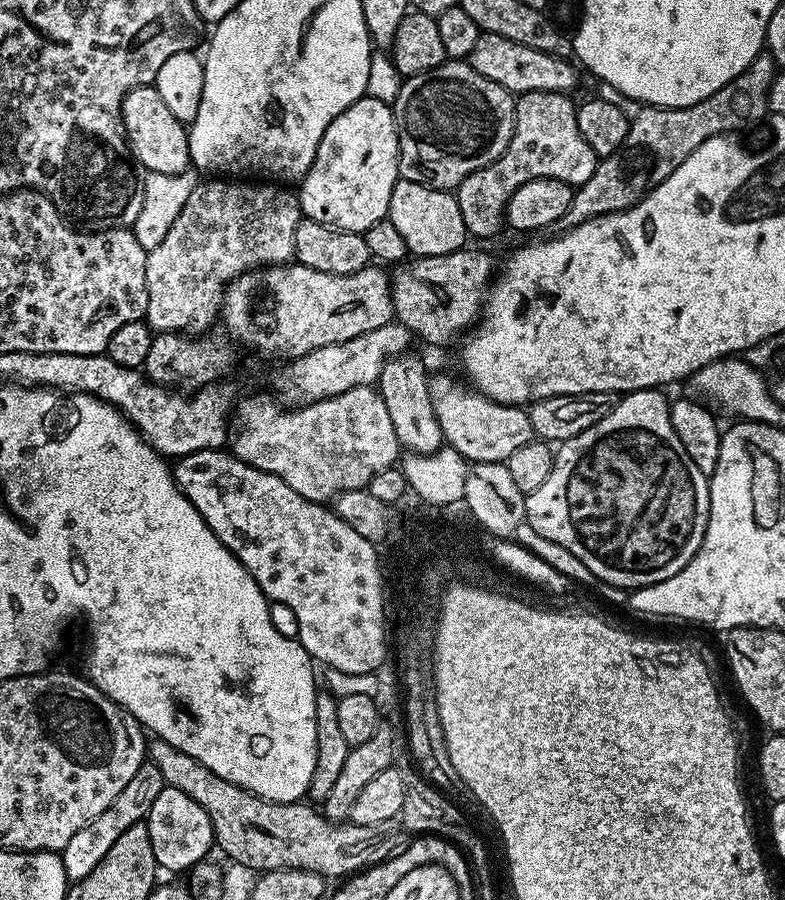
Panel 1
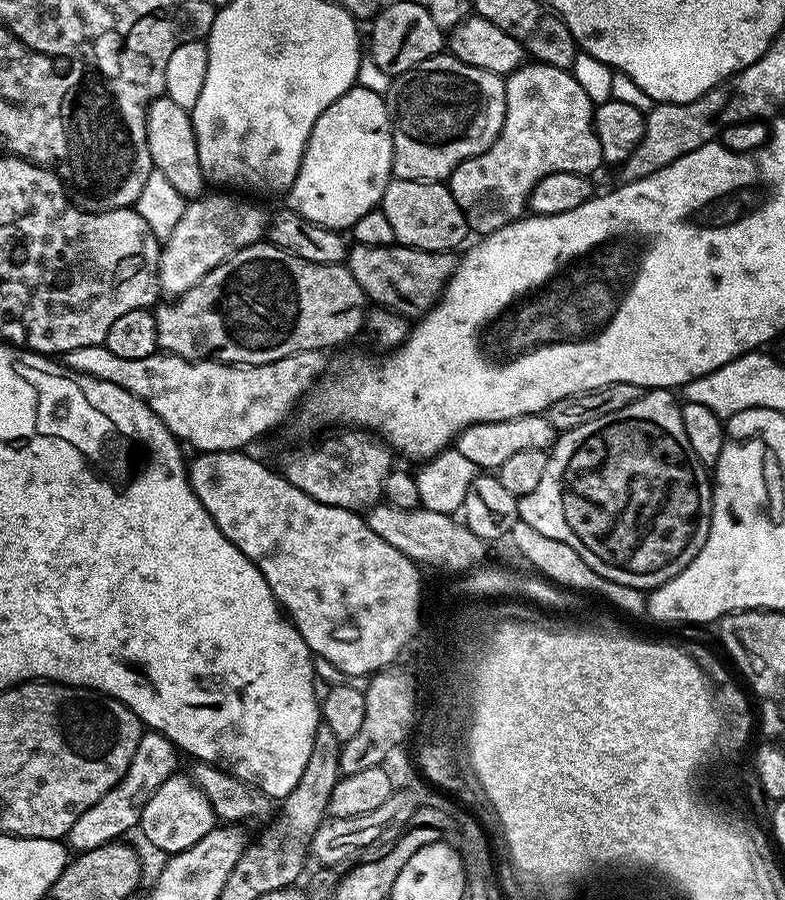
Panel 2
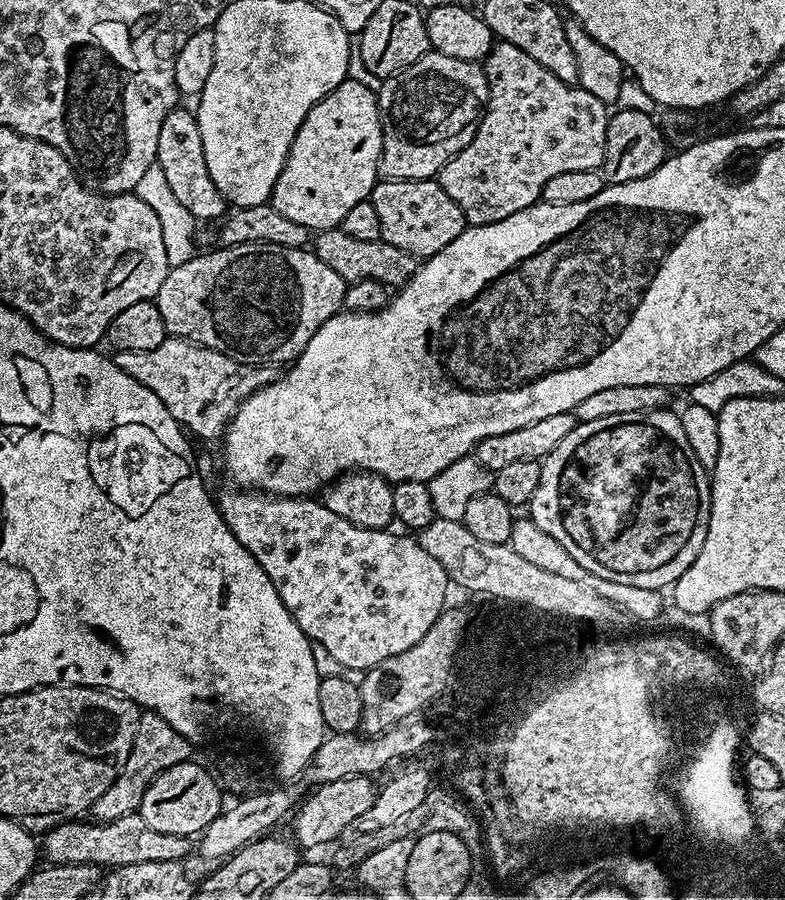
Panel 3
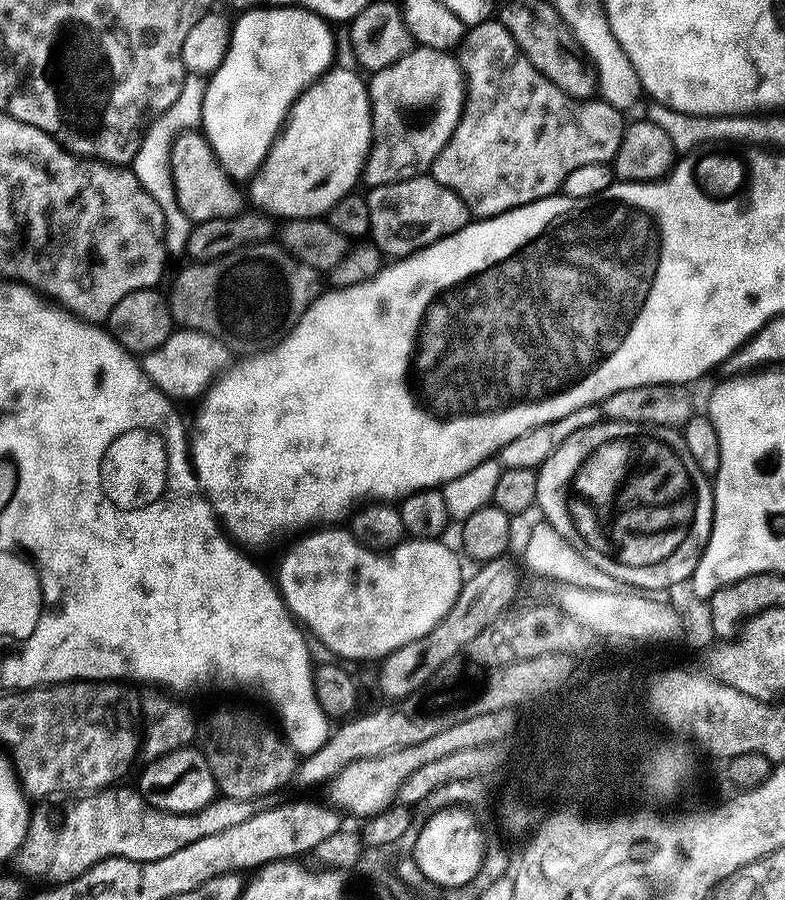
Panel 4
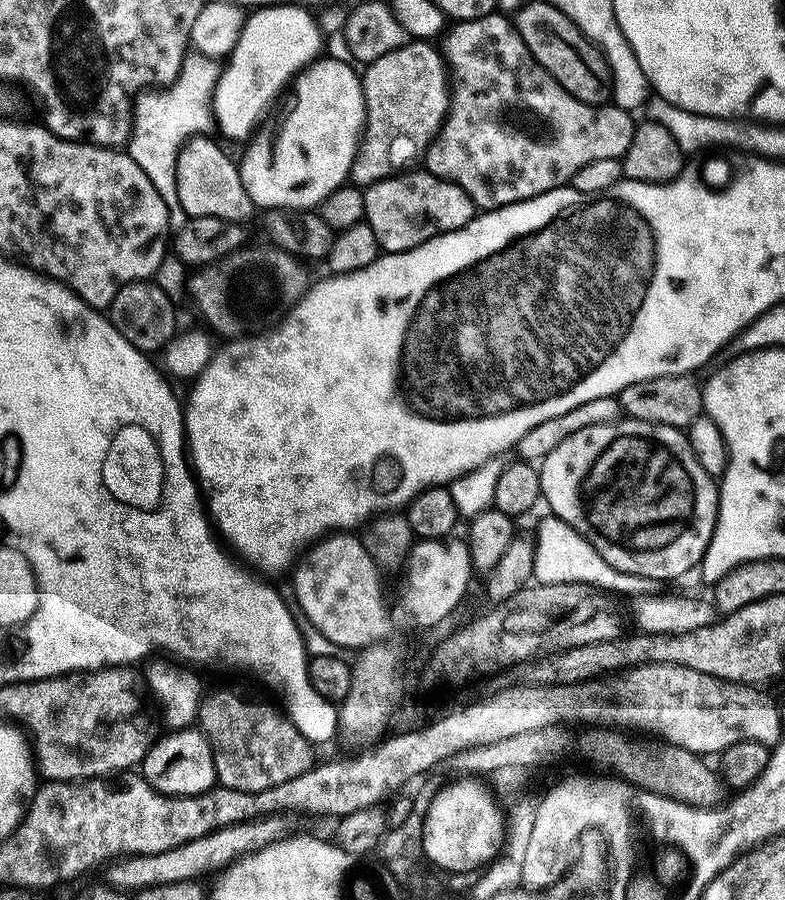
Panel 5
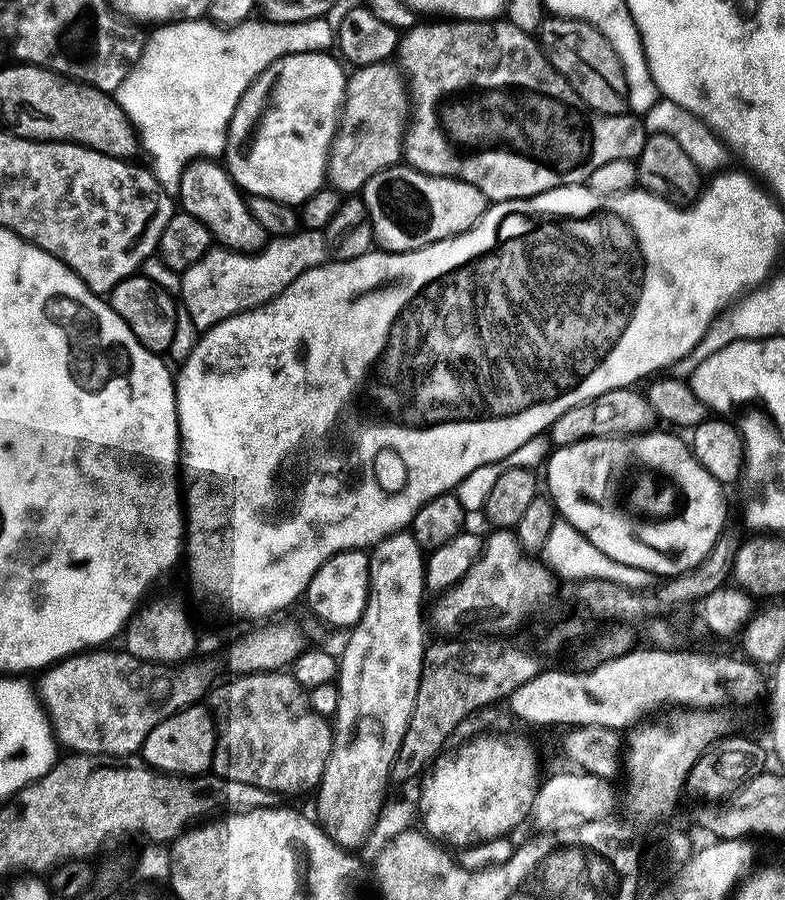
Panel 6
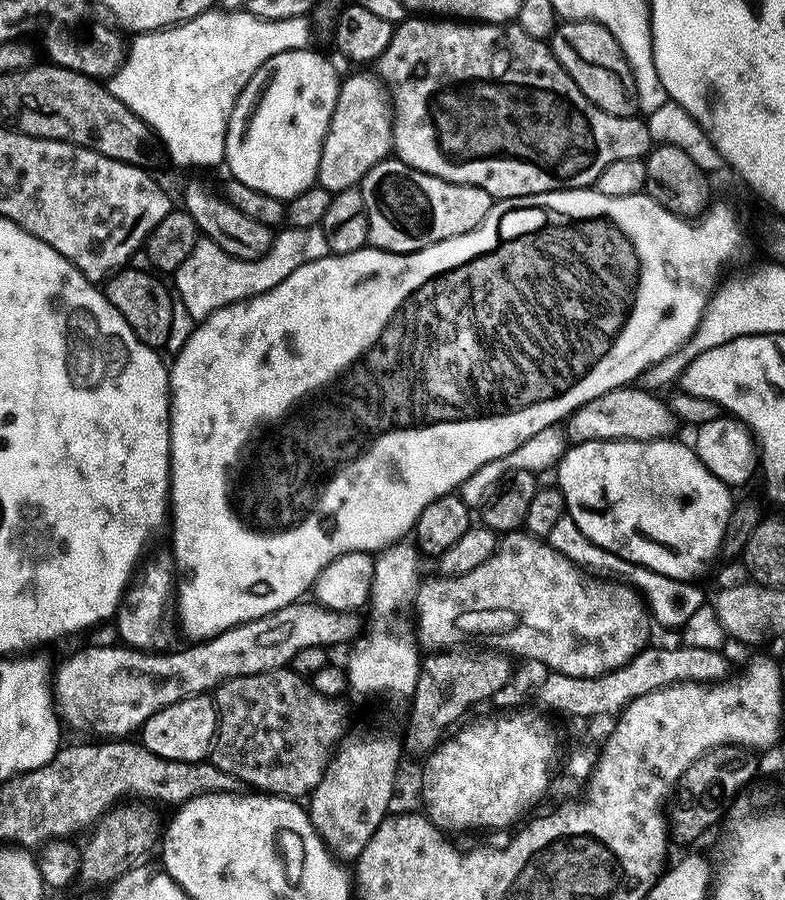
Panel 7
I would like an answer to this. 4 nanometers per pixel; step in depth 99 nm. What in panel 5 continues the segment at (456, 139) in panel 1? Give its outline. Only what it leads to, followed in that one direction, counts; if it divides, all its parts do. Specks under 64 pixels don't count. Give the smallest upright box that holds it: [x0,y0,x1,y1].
[352,42,450,185]

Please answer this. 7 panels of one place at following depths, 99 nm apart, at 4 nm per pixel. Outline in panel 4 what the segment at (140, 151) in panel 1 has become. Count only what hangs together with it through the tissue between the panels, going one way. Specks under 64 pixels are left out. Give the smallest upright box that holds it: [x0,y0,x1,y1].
[170,127,245,222]

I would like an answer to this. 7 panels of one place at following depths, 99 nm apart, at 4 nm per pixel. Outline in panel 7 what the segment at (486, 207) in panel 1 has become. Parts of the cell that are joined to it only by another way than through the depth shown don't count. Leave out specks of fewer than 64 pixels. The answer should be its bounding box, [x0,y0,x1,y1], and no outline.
[375,18,654,200]

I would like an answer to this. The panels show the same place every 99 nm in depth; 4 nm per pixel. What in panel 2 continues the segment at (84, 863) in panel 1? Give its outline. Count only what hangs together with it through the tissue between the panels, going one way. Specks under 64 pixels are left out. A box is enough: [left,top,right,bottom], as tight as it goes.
[66,731,178,853]

